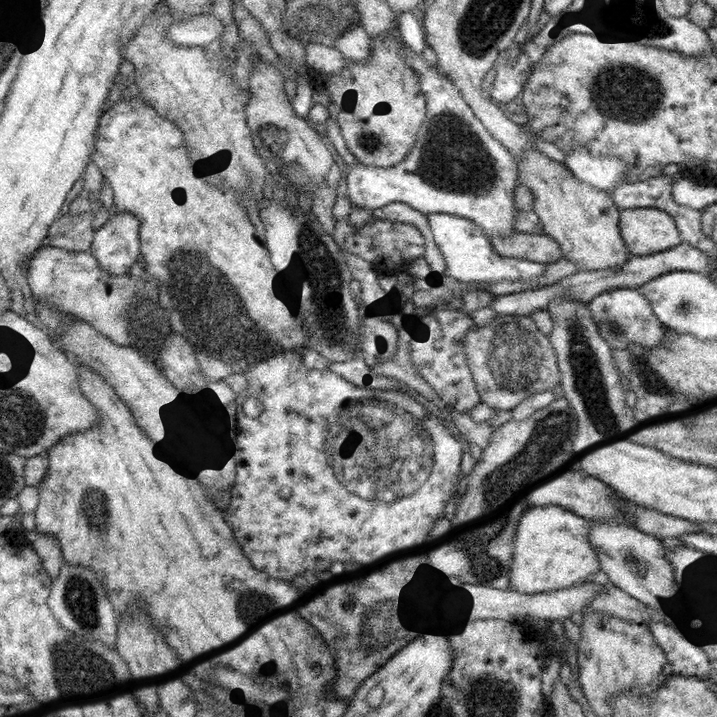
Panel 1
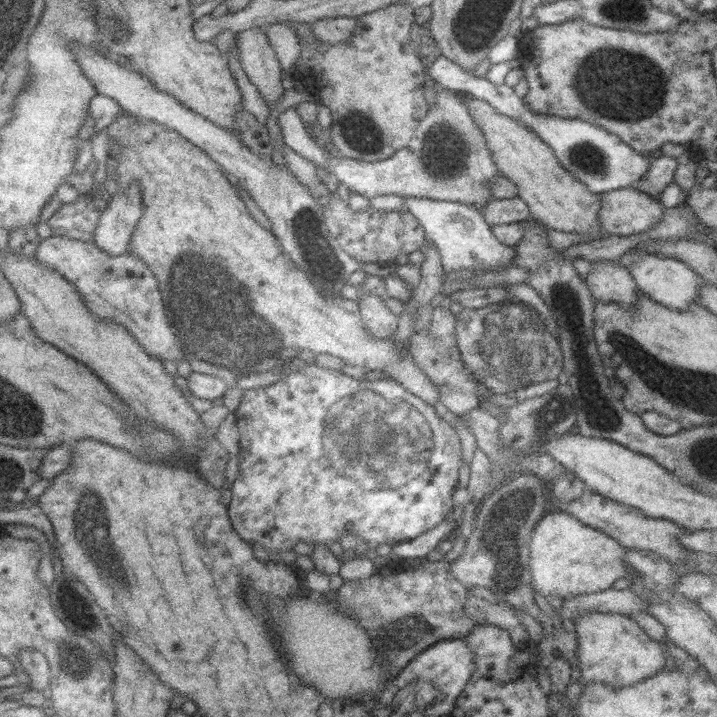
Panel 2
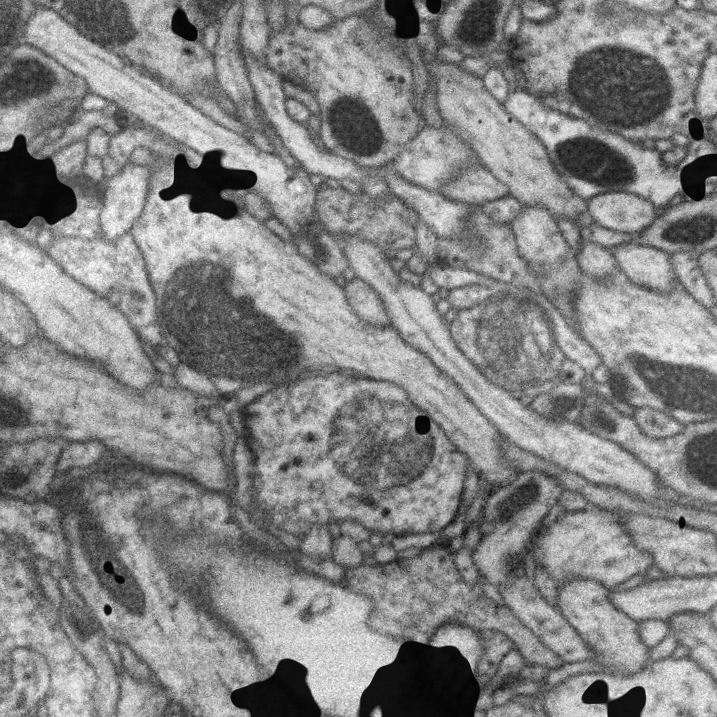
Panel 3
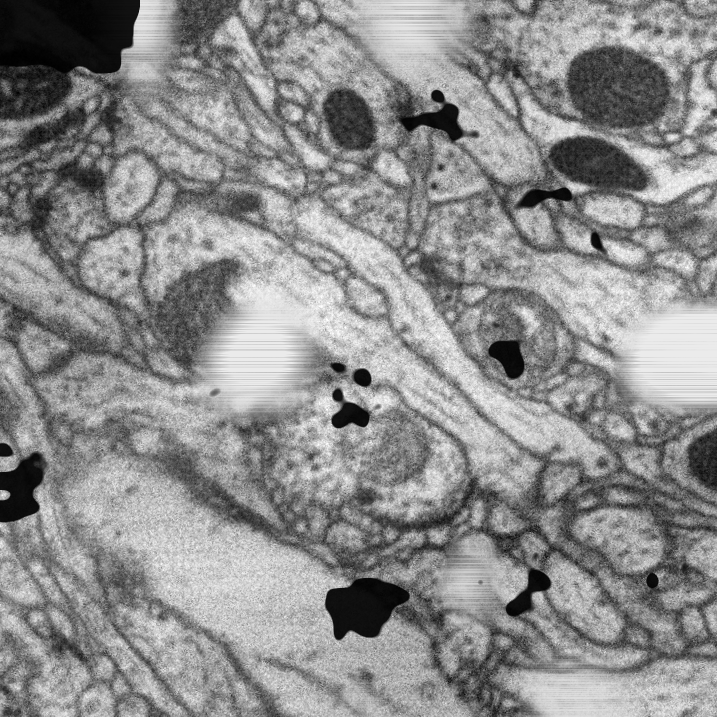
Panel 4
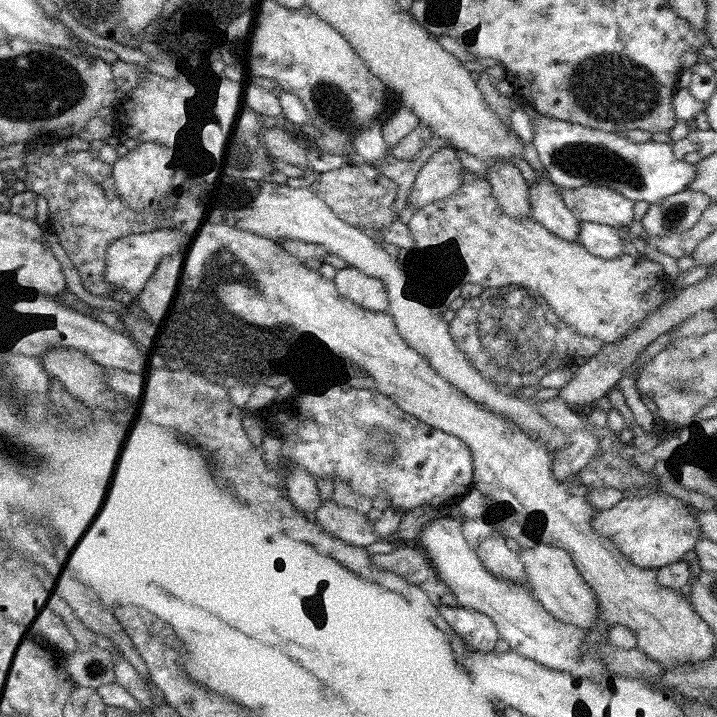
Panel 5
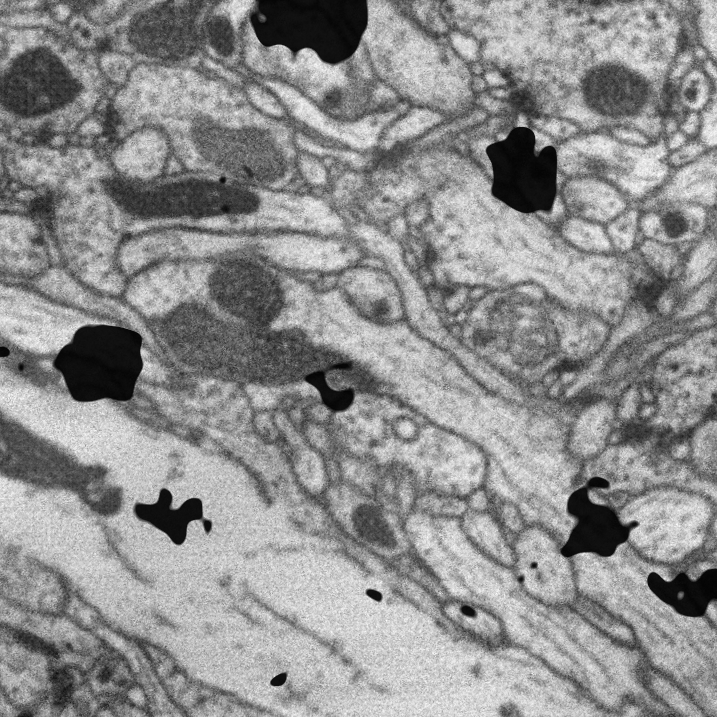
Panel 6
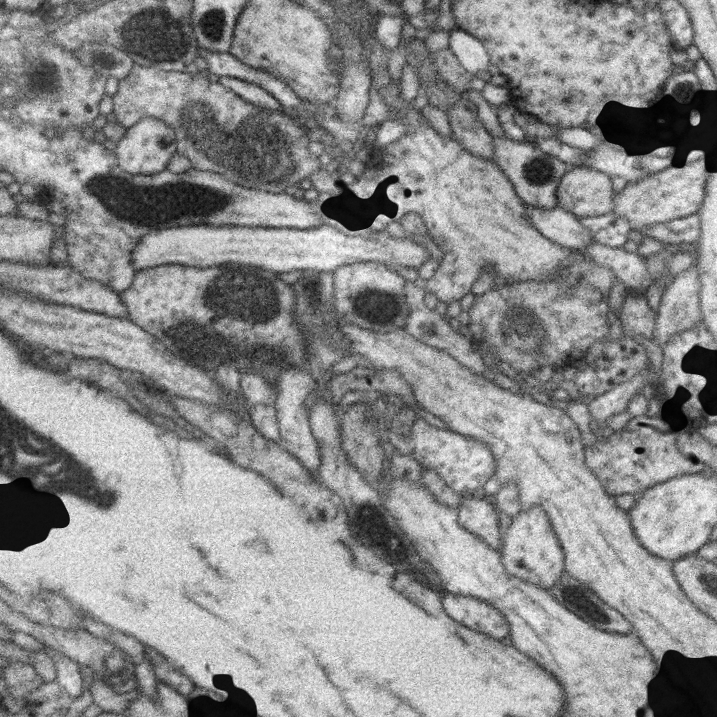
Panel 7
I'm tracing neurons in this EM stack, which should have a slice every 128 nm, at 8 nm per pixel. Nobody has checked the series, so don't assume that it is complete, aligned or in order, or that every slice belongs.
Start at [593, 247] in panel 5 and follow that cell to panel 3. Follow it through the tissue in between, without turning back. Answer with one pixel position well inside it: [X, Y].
[648, 267]

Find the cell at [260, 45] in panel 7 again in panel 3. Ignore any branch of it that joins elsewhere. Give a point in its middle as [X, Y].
[364, 89]

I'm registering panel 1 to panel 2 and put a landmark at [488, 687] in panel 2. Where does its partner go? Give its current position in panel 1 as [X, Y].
[482, 674]

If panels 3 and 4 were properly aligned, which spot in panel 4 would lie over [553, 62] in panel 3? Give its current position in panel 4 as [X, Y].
[553, 62]

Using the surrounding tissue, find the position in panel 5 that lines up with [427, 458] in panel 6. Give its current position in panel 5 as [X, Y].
[421, 456]

